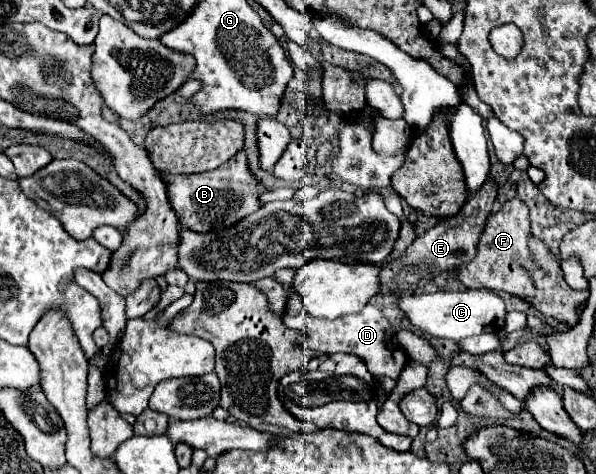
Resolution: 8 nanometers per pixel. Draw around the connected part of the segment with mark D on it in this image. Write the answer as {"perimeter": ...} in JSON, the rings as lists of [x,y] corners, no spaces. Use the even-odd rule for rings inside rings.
{"perimeter":[[[291,284],[285,286],[285,290],[291,302],[287,302],[287,310],[283,310],[283,322],[291,330],[303,330],[307,334],[305,346],[309,350],[317,350],[321,354],[335,354],[335,352],[355,354],[367,362],[367,368],[375,378],[379,376],[391,376],[395,380],[399,378],[403,366],[407,364],[407,354],[395,344],[395,332],[379,308],[367,304],[361,312],[345,314],[343,318],[335,318],[335,320],[311,318],[311,314],[307,314],[307,310],[303,310],[303,304],[299,302],[299,294],[291,290]]]}

